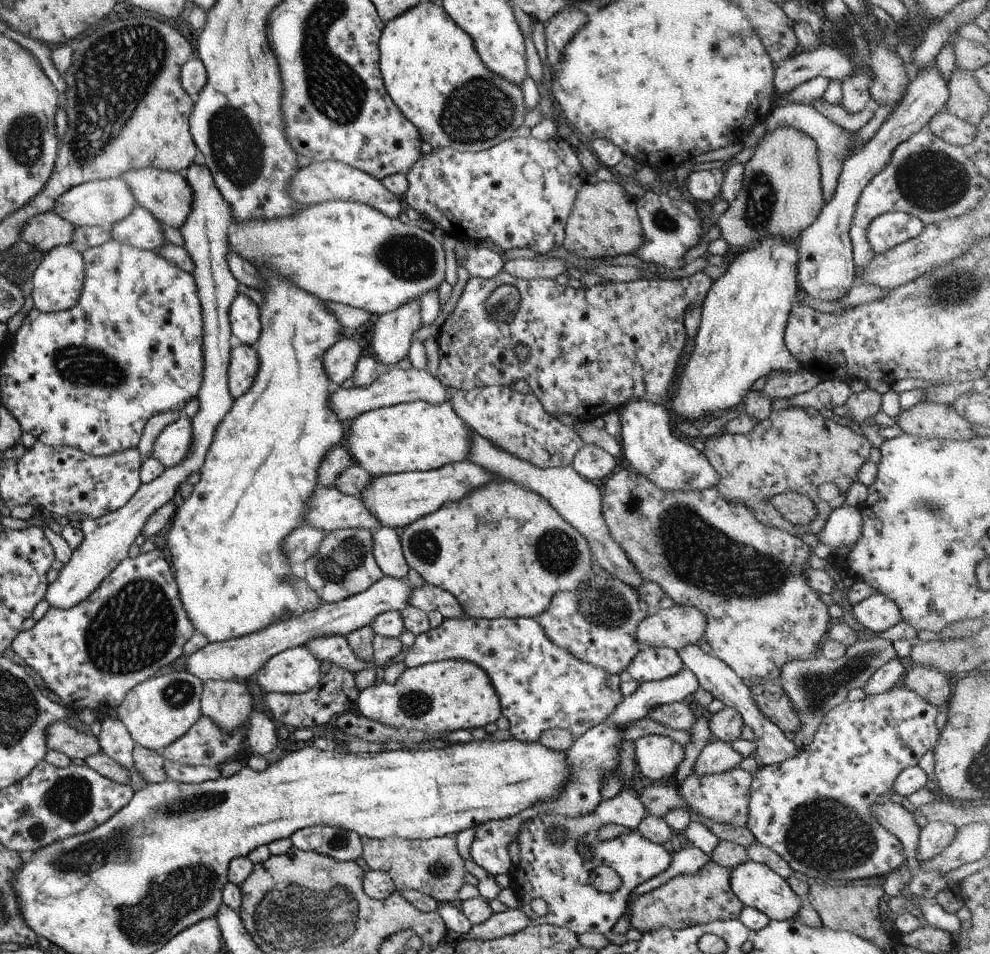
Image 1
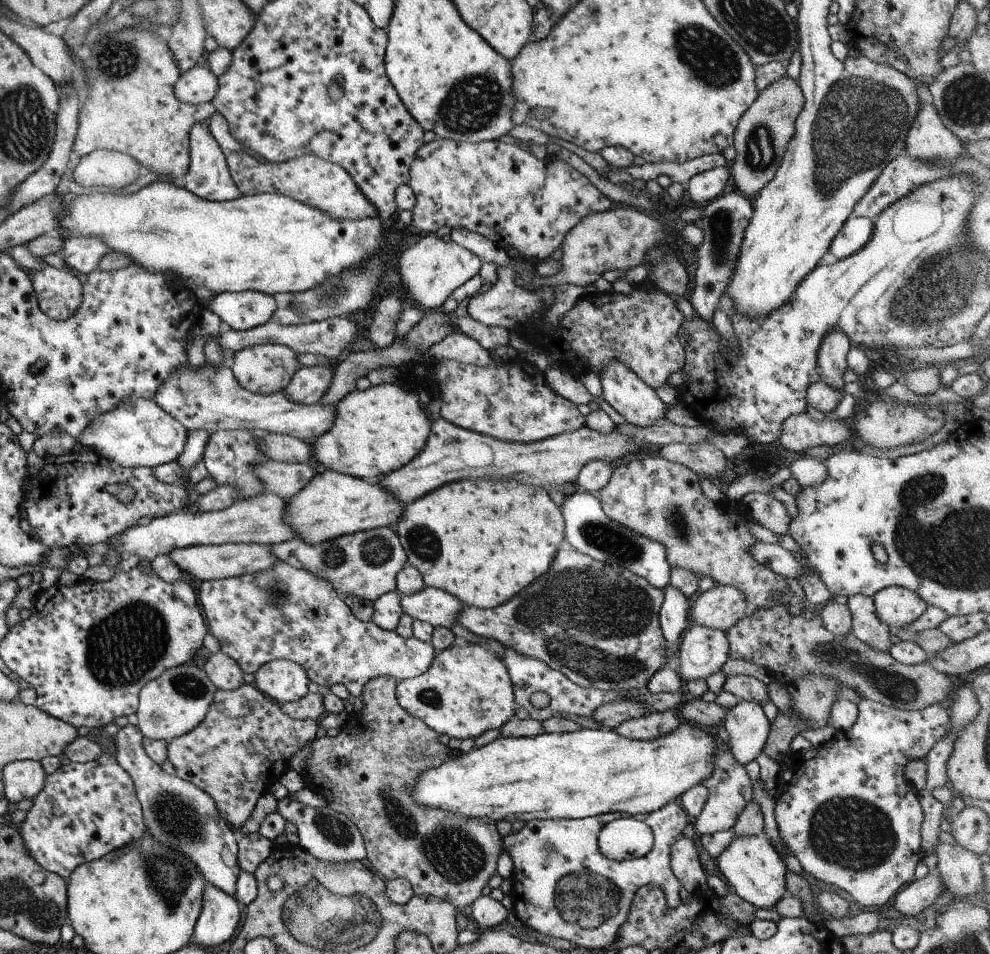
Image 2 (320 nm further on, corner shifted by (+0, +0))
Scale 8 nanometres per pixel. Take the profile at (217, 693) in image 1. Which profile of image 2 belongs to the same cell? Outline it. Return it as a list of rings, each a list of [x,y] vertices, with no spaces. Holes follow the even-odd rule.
[[[220,651],[207,658],[202,670],[215,690],[231,691],[243,683],[241,670],[235,660]]]

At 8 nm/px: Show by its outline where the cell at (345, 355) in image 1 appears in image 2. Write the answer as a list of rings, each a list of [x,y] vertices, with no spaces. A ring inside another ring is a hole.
[[[327,364],[300,367],[283,388],[283,396],[298,404],[317,403],[331,386],[333,373]]]

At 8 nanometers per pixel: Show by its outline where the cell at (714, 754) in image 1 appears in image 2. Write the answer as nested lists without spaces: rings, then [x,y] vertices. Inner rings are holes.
[[[736,701],[732,702],[731,707],[727,709],[720,731],[726,738],[728,750],[741,766],[745,767],[762,752],[767,734],[769,734],[769,724],[760,704],[755,704],[755,702]]]

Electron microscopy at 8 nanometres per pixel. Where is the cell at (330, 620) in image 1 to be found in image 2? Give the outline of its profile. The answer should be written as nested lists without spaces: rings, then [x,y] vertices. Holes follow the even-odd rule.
[[[425,586],[415,594],[405,596],[399,593],[399,606],[412,620],[427,622],[433,628],[449,629],[458,622],[459,613],[465,605],[441,589]]]

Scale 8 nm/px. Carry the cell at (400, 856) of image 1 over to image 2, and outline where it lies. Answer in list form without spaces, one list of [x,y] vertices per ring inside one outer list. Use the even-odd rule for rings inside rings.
[[[377,676],[376,678],[367,681],[363,686],[361,692],[361,711],[350,714],[349,720],[338,729],[337,734],[333,738],[324,736],[317,738],[311,743],[311,750],[305,758],[305,770],[300,773],[304,777],[305,787],[316,795],[321,795],[327,802],[327,807],[332,811],[343,814],[361,834],[361,839],[364,843],[366,851],[366,859],[369,862],[369,869],[375,873],[379,878],[389,881],[395,878],[403,878],[409,882],[412,892],[414,894],[426,895],[429,897],[436,897],[440,900],[445,900],[449,905],[452,905],[457,911],[465,912],[467,908],[481,895],[481,890],[488,884],[489,878],[496,874],[496,860],[502,854],[502,837],[499,836],[495,825],[491,821],[484,819],[475,820],[473,818],[461,818],[461,816],[451,816],[447,812],[429,808],[425,810],[423,806],[417,806],[411,796],[407,794],[407,790],[413,788],[413,782],[419,774],[423,774],[425,768],[435,768],[439,764],[443,764],[449,758],[455,758],[457,752],[450,751],[448,746],[444,746],[437,740],[438,734],[429,730],[423,722],[413,716],[409,716],[395,700],[395,686],[396,681],[389,676]]]

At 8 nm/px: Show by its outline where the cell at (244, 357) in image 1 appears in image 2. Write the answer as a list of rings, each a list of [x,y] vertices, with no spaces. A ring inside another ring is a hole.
[[[260,344],[242,348],[233,354],[231,362],[231,374],[237,381],[237,384],[247,392],[253,394],[268,395],[280,392],[287,386],[293,373],[300,368],[296,352],[282,344]]]

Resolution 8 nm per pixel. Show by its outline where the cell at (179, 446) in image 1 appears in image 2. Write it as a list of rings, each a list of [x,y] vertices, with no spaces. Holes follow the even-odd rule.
[[[127,398],[111,412],[93,418],[79,436],[77,443],[87,446],[93,452],[123,467],[155,467],[175,461],[181,454],[187,438],[186,428],[163,412],[153,399]]]

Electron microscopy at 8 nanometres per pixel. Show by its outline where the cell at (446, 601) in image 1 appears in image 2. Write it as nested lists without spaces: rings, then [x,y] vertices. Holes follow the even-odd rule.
[[[571,548],[557,550],[545,576],[537,580],[543,582],[539,582],[539,586],[531,582],[531,586],[523,588],[519,594],[499,606],[488,609],[463,606],[458,623],[481,638],[493,639],[517,654],[542,661],[580,688],[644,690],[651,674],[667,664],[665,640],[658,622],[663,601],[662,589],[650,586],[630,571],[592,560]]]

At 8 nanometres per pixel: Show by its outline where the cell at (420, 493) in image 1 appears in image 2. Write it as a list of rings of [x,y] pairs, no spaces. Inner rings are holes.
[[[325,469],[313,476],[303,490],[287,501],[283,522],[293,530],[296,538],[315,546],[345,534],[381,527],[392,528],[401,518],[403,510],[405,506],[399,504],[393,494],[383,490],[379,482]]]

